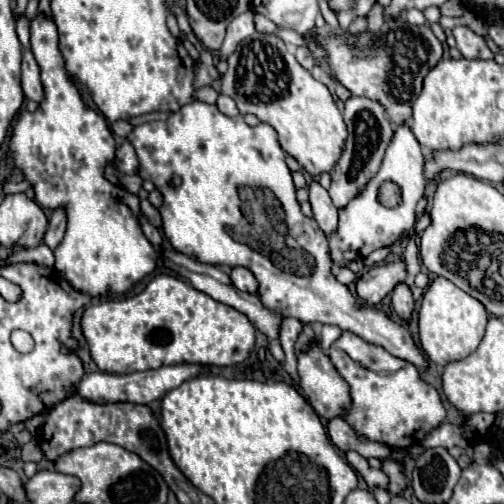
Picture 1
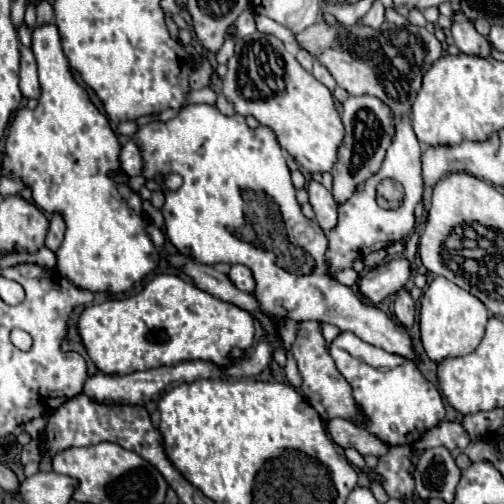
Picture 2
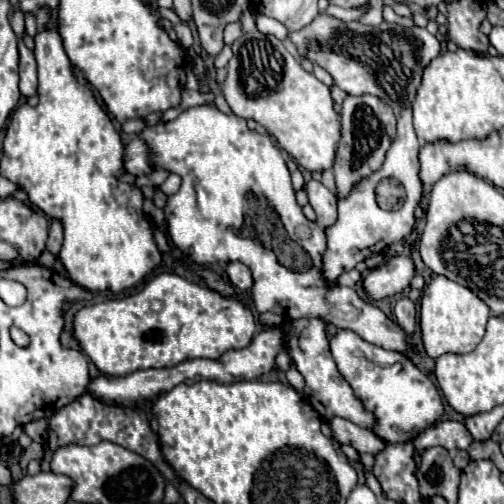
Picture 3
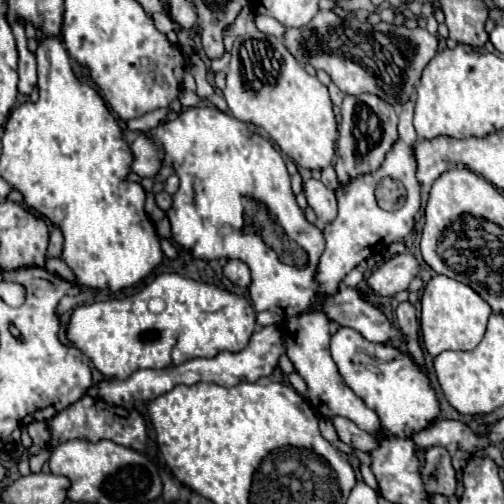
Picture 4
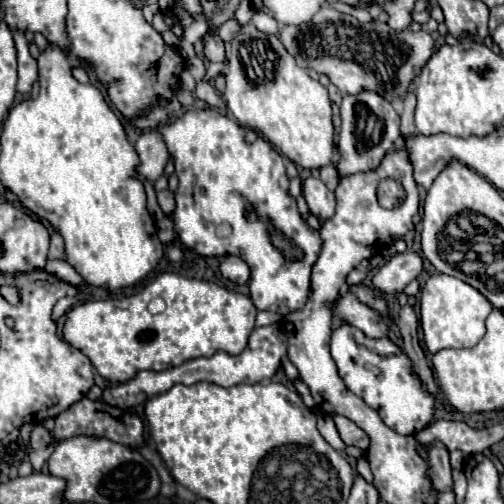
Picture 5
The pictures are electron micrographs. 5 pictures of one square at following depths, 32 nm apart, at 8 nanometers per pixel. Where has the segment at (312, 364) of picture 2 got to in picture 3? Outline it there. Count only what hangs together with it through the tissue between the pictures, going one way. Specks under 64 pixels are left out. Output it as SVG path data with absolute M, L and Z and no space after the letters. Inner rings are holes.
M308 318L308 320L294 320L292 326L292 340L288 342L288 354L296 362L298 372L304 376L304 398L312 404L312 408L324 418L332 420L336 416L340 418L350 418L350 422L362 426L362 428L372 428L374 416L364 410L360 400L356 400L350 384L342 378L338 372L330 348L328 348L328 338L326 338L326 322L318 318Z

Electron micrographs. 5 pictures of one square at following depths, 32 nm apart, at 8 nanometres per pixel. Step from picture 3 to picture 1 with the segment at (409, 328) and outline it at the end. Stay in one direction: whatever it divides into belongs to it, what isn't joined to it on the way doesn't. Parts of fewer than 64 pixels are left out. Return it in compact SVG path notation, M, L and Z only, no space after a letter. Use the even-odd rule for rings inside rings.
M406 282L396 284L396 288L392 290L392 308L406 320L410 320L410 314L414 310L414 298L410 292L410 286Z

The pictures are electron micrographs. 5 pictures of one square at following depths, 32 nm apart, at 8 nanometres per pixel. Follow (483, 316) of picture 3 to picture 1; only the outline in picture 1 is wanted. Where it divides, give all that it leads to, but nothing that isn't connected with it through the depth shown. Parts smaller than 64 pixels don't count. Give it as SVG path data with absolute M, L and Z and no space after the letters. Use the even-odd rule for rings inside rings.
M434 278L434 282L424 292L422 306L418 312L420 344L426 352L426 356L438 368L444 368L446 364L464 360L468 354L476 352L476 348L484 336L486 322L488 322L488 312L476 298L462 292L446 278Z

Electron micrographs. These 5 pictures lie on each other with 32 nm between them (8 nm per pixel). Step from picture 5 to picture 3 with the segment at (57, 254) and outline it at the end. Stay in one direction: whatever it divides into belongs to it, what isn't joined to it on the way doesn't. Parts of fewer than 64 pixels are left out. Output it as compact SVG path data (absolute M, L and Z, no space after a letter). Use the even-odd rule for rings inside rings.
M52 220L50 224L50 232L48 232L48 242L46 242L46 248L56 256L60 252L60 246L62 246L62 234L64 234L64 226L60 220Z

